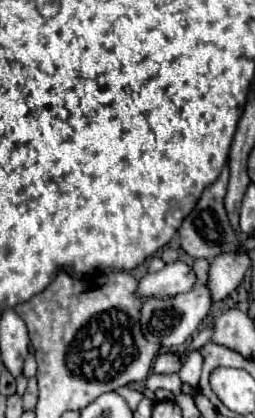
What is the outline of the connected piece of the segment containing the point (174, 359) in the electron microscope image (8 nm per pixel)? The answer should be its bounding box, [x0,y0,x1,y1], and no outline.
[154,352,182,374]

